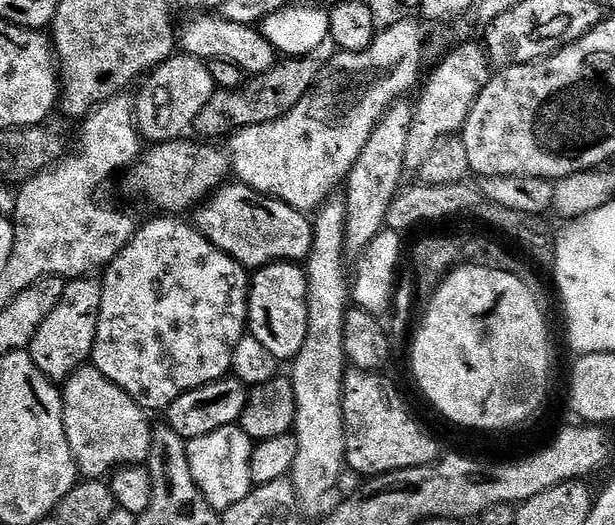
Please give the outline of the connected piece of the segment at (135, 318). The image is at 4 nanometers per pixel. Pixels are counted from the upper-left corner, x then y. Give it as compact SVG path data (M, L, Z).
M157 218L150 224L145 224L136 229L133 239L129 245L122 250L104 269L101 289L103 290L103 302L101 303L101 313L97 323L97 337L93 343L93 354L91 357L92 367L97 368L115 386L119 386L129 395L140 408L146 413L164 413L166 408L175 402L183 394L195 390L199 386L207 386L216 380L224 380L230 375L233 366L233 355L235 346L247 335L247 325L249 323L249 285L251 283L250 273L233 256L228 256L223 250L216 248L208 240L201 229L192 223L184 224L181 218Z

